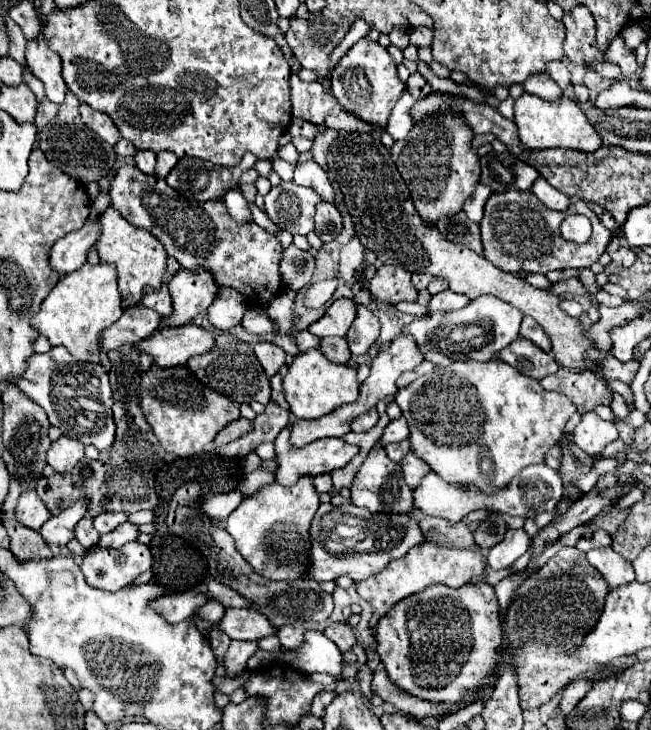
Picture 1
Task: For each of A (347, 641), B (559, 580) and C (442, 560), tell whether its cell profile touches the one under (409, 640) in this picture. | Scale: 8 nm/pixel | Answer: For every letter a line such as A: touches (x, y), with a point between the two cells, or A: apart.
A: apart
B: touches (501, 630)
C: touches (419, 592)

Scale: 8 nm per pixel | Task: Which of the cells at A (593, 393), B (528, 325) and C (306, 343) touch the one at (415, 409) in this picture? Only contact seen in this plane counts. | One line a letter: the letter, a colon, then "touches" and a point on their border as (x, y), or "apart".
A: touches (558, 392)
B: apart
C: apart

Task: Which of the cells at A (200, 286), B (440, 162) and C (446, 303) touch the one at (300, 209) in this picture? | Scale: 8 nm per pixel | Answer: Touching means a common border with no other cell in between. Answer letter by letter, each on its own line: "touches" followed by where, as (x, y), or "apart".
A: apart
B: apart
C: apart

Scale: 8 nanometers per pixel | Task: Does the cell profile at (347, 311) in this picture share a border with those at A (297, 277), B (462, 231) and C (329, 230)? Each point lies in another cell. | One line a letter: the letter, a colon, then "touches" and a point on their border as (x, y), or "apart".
A: apart
B: apart
C: apart

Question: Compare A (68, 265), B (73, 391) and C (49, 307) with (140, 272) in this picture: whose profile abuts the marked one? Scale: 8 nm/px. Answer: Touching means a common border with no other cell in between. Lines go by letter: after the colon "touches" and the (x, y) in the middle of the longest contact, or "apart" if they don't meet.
A: touches (99, 231)
B: apart
C: touches (117, 279)

